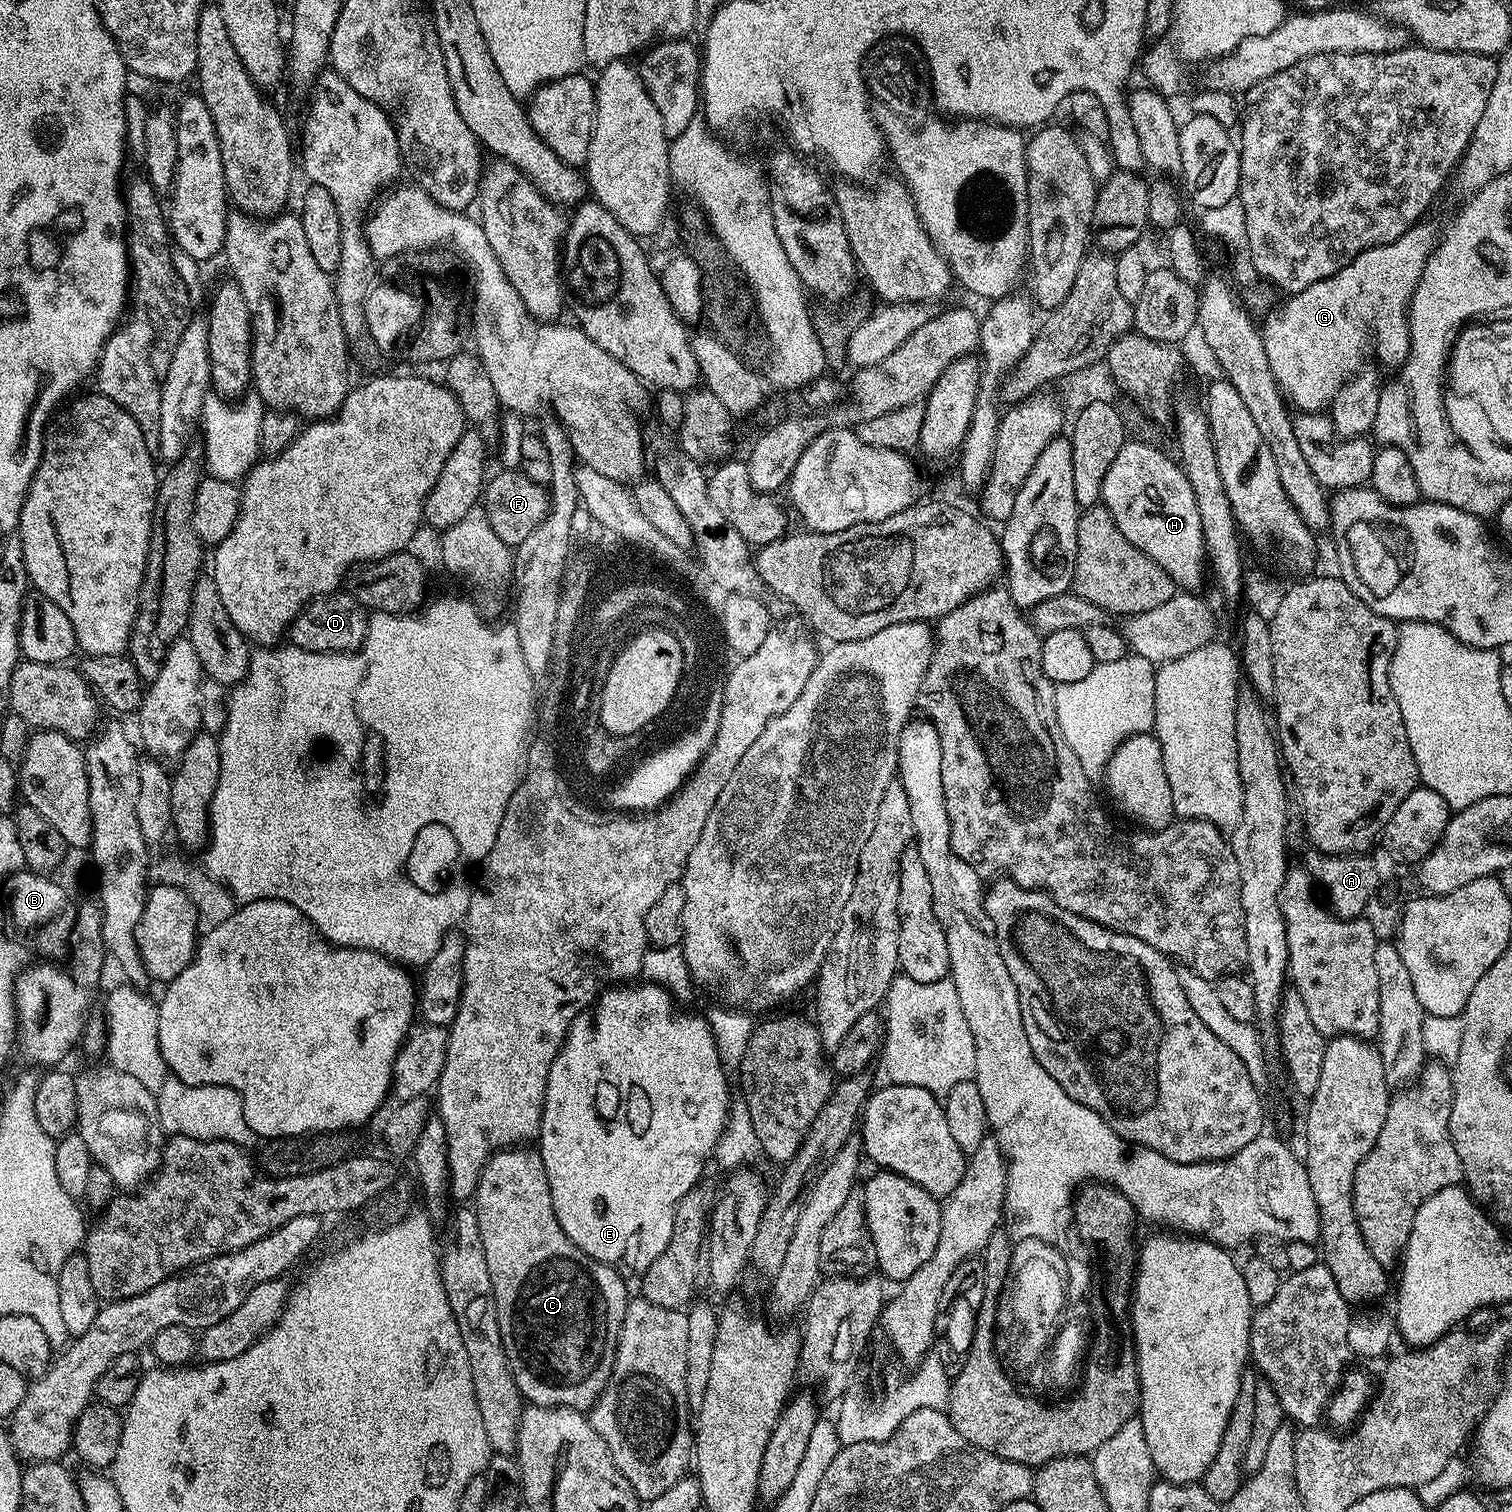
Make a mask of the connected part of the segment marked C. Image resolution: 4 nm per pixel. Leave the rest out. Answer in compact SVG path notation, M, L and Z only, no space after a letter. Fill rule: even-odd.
M517 1146L506 1148L502 1152L493 1152L491 1160L486 1162L486 1166L482 1170L480 1181L476 1187L474 1211L478 1218L478 1230L482 1234L482 1250L486 1250L486 1266L490 1269L490 1286L494 1286L494 1302L498 1310L498 1326L502 1330L506 1358L521 1396L529 1405L537 1404L543 1408L591 1409L602 1394L604 1387L607 1386L614 1366L618 1338L622 1330L622 1322L626 1318L626 1306L630 1299L628 1288L624 1285L625 1277L610 1265L590 1258L578 1246L574 1246L574 1242L570 1242L570 1238L566 1238L566 1230L562 1230L562 1226L558 1226L558 1218L554 1214L554 1206L550 1198L550 1182L546 1178L546 1166L535 1147Z

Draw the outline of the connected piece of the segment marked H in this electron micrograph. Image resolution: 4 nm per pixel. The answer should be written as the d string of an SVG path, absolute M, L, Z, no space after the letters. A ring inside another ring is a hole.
M1129 439L1118 450L1118 458L1110 462L1110 470L1106 470L1106 478L1102 482L1101 501L1110 510L1118 530L1131 544L1138 546L1176 584L1177 589L1193 594L1201 591L1206 576L1206 553L1202 538L1202 518L1198 518L1198 502L1194 502L1194 490L1190 490L1190 482L1180 469L1179 463L1172 460L1160 448L1152 444L1143 444L1140 440Z

